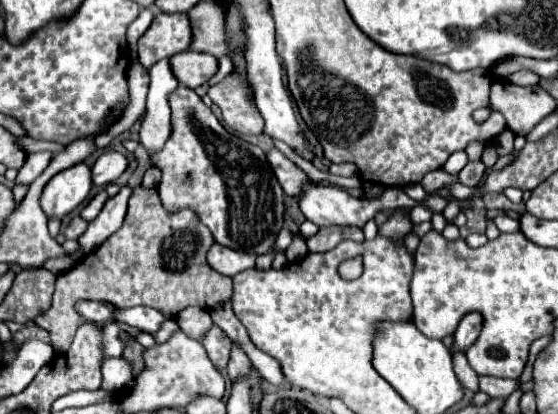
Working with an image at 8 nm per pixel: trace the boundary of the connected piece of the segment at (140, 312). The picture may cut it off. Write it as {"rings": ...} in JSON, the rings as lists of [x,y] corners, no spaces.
{"rings":[[[131,307],[131,309],[115,311],[115,321],[131,323],[145,333],[155,333],[159,325],[165,321],[165,317],[153,307]]]}

